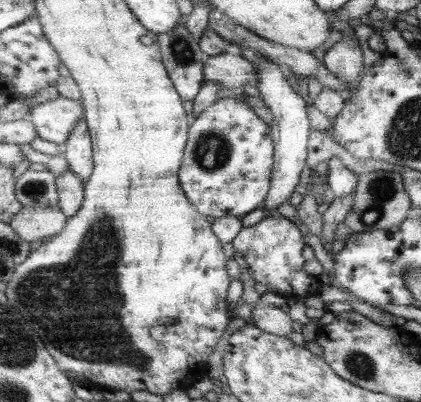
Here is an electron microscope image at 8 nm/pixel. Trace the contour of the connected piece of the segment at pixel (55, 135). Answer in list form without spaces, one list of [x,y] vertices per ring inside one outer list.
[[[60,96],[32,107],[30,121],[42,139],[64,147],[82,117],[85,108],[81,101]]]

